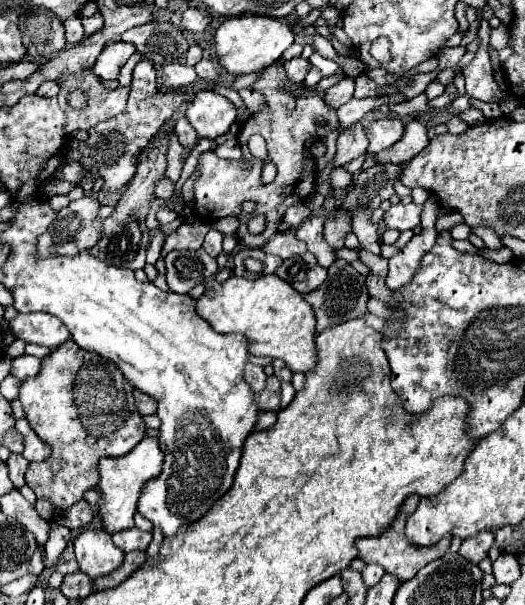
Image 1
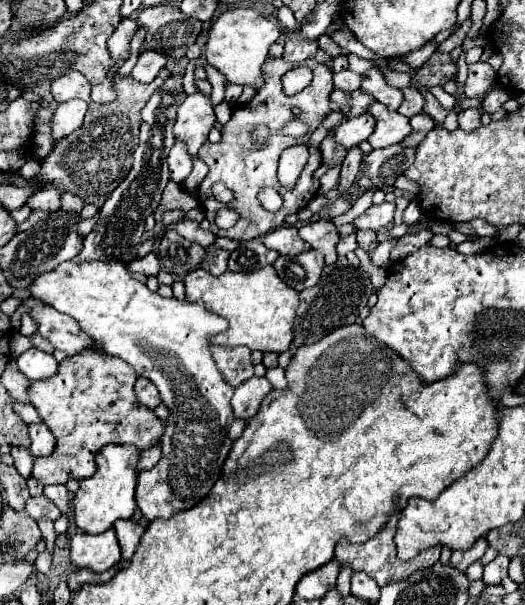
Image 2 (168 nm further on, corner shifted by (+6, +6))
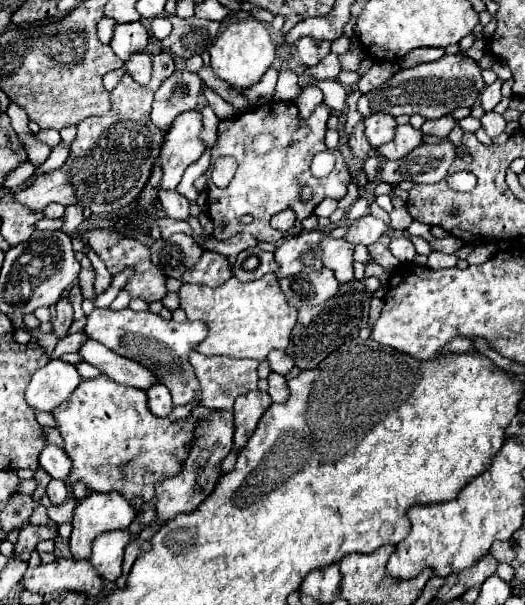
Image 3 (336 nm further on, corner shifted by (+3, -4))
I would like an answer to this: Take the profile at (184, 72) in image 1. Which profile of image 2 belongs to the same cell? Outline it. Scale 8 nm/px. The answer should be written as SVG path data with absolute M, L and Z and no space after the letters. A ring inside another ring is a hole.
M145 50L139 54L139 60L131 72L131 76L139 82L153 82L161 68L167 66L167 58L161 54L155 54L153 50Z

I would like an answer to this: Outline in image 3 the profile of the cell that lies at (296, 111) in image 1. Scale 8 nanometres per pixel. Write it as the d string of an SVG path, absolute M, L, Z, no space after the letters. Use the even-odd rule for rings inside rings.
M266 102L260 104L258 108L250 108L248 112L222 120L218 124L218 144L212 148L212 160L218 156L232 156L238 162L236 176L226 188L218 188L208 180L208 204L210 204L210 218L214 228L214 238L216 240L228 240L230 236L238 232L248 232L260 242L280 242L286 238L290 232L296 236L302 232L300 222L314 212L314 208L324 200L324 198L344 198L348 192L348 186L354 182L342 154L338 150L332 150L336 156L336 166L326 178L314 178L310 174L310 162L314 154L326 150L324 146L324 134L326 134L326 120L330 116L330 108L326 104L316 106L310 118L300 120L298 108L294 102ZM258 134L272 134L274 146L268 154L256 154L252 148L252 140ZM310 184L314 188L314 198L308 204L302 204L298 198L300 186ZM286 208L292 208L296 212L296 228L290 232L280 232L270 226L270 218L276 212L282 212ZM242 214L252 214L252 224L240 224ZM222 222L228 222L226 228L222 228Z

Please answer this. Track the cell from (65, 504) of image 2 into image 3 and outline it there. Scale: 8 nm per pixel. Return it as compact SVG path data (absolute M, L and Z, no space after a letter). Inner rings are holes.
M50 480L50 484L46 486L46 494L52 500L52 504L58 506L68 498L68 488L66 488L66 484L62 480Z

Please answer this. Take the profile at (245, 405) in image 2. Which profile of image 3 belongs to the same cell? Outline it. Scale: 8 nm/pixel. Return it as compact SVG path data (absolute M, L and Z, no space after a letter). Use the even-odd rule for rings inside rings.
M252 390L248 394L238 396L238 400L234 402L234 450L242 450L248 442L248 438L252 436L252 432L256 430L262 414L266 412L266 408L272 404L270 396L266 392L260 390Z

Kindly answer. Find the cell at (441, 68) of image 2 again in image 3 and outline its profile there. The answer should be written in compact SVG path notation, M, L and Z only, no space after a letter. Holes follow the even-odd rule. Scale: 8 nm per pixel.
M462 52L452 56L444 54L436 62L400 70L390 80L386 80L382 88L374 88L372 92L362 94L358 100L358 110L362 116L370 116L372 112L386 112L392 116L420 114L424 118L442 118L452 114L460 106L474 106L484 86L486 84L482 78L482 68L478 66L478 62Z

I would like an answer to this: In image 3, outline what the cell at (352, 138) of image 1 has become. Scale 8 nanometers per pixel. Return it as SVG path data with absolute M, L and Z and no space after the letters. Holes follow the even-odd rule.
M372 114L364 120L366 124L366 138L370 138L370 144L374 148L394 140L394 132L396 132L396 118L390 116L390 114Z

